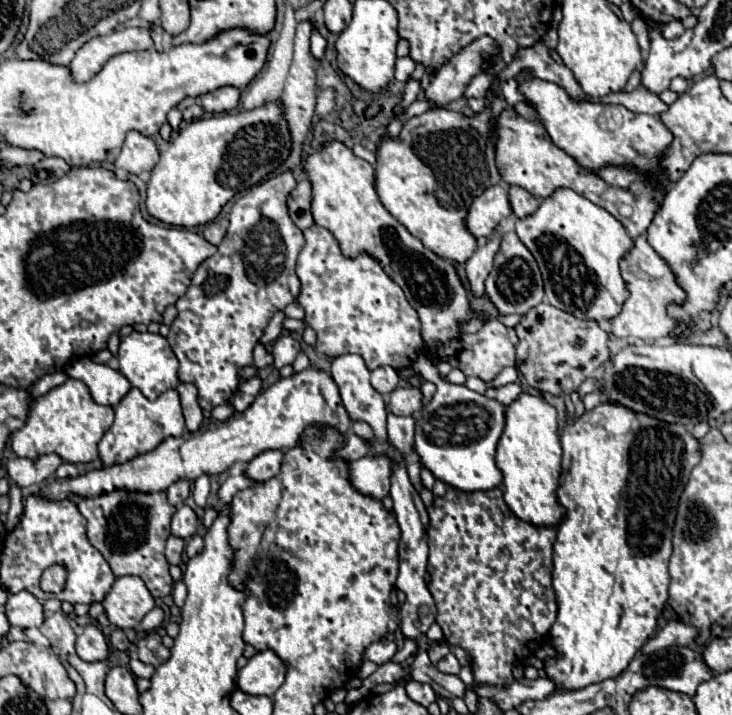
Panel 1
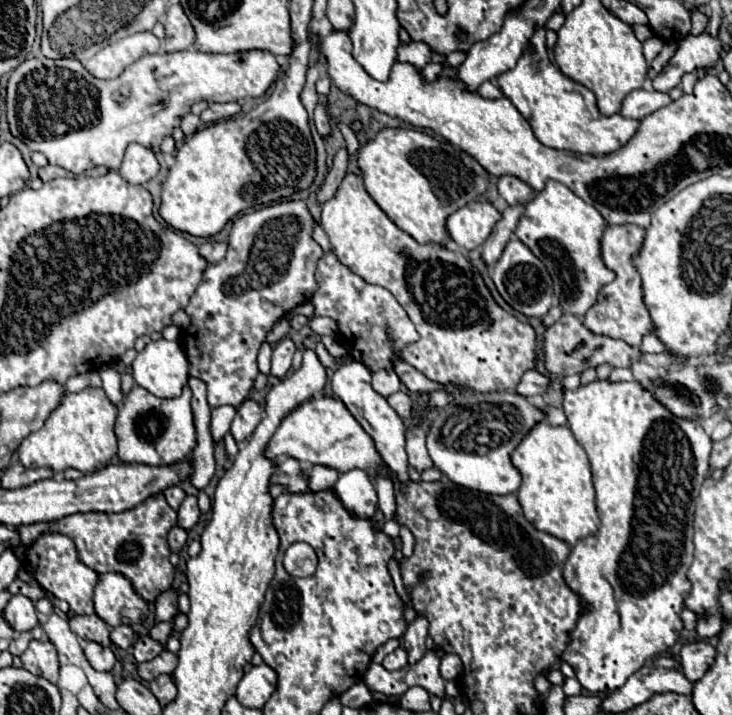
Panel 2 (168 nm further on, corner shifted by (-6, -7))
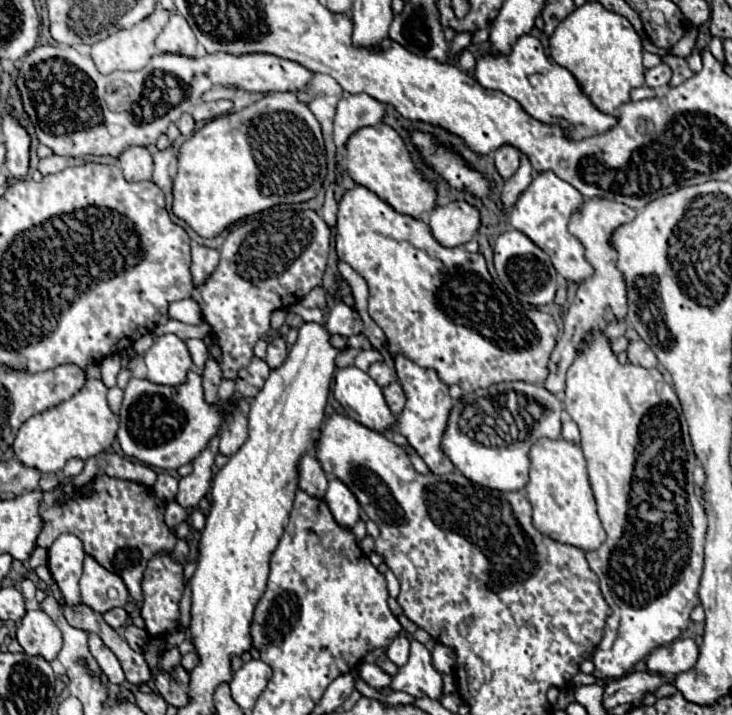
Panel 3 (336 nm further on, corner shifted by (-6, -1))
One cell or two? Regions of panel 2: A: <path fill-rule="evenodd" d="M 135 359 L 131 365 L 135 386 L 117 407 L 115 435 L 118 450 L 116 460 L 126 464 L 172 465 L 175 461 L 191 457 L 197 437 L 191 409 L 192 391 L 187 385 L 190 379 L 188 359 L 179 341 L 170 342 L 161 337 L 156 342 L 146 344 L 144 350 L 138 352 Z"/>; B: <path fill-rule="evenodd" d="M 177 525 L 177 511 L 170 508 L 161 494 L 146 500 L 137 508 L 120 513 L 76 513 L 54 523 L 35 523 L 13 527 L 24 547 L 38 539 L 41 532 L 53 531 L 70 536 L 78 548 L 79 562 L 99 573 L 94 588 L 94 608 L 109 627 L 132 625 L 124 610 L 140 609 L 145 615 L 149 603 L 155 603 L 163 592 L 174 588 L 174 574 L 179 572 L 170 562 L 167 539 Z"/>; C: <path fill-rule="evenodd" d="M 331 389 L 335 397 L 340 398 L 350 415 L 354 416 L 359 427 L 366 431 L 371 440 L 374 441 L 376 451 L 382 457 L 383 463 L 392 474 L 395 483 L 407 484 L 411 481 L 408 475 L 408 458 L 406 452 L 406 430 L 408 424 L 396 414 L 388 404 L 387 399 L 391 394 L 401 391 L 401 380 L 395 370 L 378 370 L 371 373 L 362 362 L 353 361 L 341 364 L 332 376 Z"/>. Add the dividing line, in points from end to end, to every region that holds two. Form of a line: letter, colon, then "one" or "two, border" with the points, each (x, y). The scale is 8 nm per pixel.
A: two, border (187, 385), (179, 395), (172, 398), (159, 398), (144, 387), (135, 386)
B: two, border (99, 575), (114, 571), (122, 573), (131, 581), (134, 589), (148, 603)
C: two, border (372, 373), (370, 385), (386, 399)

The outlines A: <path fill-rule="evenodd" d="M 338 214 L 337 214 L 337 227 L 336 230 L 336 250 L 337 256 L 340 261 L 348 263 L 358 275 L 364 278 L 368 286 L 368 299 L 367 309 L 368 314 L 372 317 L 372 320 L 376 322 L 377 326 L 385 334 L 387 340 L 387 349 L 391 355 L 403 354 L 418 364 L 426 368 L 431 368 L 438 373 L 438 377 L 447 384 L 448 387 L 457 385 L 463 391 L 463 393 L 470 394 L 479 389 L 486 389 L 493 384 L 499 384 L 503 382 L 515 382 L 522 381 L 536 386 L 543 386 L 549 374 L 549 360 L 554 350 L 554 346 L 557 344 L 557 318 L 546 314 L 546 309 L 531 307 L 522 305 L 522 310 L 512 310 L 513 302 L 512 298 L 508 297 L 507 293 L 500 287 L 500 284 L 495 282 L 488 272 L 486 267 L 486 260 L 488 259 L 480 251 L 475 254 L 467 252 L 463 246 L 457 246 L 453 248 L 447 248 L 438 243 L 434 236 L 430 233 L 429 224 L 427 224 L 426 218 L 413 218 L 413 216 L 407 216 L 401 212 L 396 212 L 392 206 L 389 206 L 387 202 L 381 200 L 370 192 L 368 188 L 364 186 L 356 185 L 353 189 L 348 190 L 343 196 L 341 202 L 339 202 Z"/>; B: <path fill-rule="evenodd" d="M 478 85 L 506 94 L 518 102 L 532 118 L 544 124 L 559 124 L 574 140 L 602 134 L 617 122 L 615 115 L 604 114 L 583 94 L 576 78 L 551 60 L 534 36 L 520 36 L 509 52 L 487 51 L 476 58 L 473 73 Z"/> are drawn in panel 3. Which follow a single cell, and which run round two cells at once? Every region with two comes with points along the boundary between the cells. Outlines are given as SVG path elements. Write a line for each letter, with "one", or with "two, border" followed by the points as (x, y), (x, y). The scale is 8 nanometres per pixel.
A: one
B: one

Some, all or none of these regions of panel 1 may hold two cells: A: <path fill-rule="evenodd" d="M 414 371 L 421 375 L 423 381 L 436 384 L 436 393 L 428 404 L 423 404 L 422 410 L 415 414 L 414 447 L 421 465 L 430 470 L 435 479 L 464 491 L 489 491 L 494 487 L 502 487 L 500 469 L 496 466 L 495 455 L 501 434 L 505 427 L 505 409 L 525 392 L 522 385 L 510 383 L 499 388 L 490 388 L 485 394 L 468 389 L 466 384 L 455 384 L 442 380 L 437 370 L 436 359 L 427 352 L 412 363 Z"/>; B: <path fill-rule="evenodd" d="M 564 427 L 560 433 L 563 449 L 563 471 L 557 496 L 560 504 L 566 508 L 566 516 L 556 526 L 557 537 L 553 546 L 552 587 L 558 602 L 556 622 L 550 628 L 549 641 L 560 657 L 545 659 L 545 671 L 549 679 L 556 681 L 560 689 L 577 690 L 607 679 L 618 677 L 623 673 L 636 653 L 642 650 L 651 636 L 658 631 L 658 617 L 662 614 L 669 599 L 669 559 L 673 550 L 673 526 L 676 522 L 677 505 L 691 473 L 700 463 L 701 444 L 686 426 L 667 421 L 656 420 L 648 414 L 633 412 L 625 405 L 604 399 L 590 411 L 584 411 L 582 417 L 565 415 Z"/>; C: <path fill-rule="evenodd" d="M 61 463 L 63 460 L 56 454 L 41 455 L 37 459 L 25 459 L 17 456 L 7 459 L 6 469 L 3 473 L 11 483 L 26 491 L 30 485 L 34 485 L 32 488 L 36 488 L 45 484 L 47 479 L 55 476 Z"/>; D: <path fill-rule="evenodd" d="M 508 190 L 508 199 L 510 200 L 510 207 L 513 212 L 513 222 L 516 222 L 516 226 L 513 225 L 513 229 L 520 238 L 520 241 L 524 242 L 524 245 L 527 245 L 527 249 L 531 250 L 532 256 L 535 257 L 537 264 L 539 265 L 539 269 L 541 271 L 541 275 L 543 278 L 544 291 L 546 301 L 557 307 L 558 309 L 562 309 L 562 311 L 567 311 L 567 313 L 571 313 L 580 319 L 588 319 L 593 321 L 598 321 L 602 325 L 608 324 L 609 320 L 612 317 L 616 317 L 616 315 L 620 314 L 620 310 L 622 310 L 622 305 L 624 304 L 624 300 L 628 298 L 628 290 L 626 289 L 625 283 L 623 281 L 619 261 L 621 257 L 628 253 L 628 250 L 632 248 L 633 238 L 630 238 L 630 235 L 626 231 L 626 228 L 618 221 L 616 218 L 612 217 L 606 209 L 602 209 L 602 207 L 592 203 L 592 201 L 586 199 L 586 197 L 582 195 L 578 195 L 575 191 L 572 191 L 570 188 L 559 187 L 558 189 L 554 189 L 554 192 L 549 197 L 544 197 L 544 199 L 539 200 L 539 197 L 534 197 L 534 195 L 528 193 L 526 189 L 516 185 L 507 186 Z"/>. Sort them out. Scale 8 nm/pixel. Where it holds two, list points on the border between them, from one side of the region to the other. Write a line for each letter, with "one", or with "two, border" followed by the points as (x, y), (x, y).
A: two, border (485, 393), (490, 398), (499, 400), (505, 406)
B: one
C: one
D: two, border (540, 200), (532, 212), (523, 217), (514, 218)

